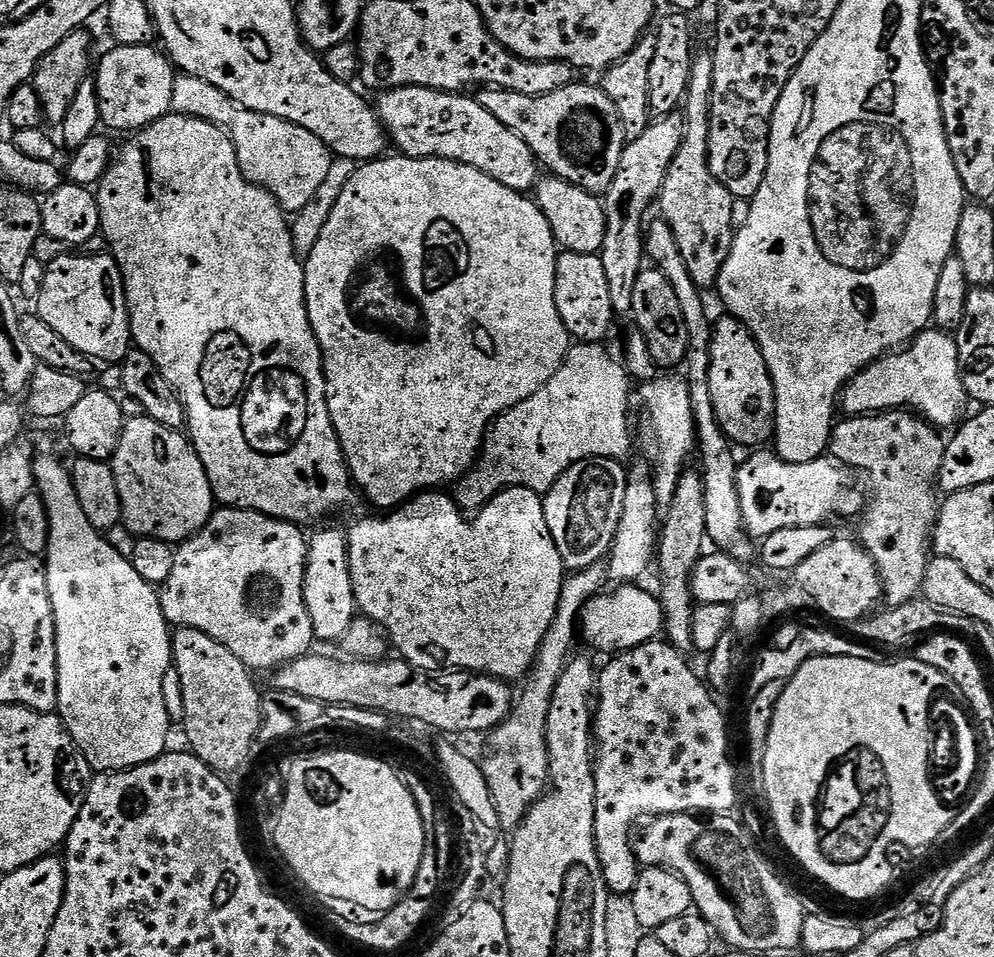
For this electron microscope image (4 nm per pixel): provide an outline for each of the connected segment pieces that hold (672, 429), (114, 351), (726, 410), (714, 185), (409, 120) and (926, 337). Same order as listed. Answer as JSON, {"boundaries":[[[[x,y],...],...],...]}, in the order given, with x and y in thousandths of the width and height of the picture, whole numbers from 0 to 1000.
{"boundaries":[[[[680,391],[663,392],[659,397],[645,404],[650,426],[658,441],[658,449],[662,456],[662,483],[659,482],[658,485],[657,502],[660,526],[666,531],[673,530],[676,526],[683,502],[691,490],[690,483],[695,474],[697,478],[702,464],[693,401],[689,394],[676,392]]],[[[67,265],[47,277],[38,329],[50,345],[58,345],[74,366],[92,372],[94,377],[124,378],[135,364],[125,287],[112,266],[86,266]]],[[[728,328],[723,335],[719,335],[716,345],[716,358],[713,359],[714,366],[714,416],[718,420],[718,433],[726,445],[726,449],[737,465],[761,464],[757,466],[769,466],[778,459],[779,444],[781,441],[781,413],[777,396],[773,390],[773,383],[769,377],[767,366],[763,357],[757,351],[752,339],[747,333],[741,332],[736,328]]],[[[701,57],[696,64],[696,76],[692,87],[692,98],[688,101],[686,118],[689,125],[689,144],[685,156],[673,173],[668,193],[662,208],[663,225],[678,240],[678,249],[682,249],[682,259],[686,261],[686,270],[690,270],[690,282],[694,282],[694,290],[706,303],[719,298],[724,290],[730,270],[736,260],[738,250],[738,207],[712,172],[712,154],[714,153],[714,130],[716,123],[716,91],[718,90],[718,69],[715,57]]],[[[392,92],[385,97],[386,100],[380,108],[380,120],[386,136],[390,139],[390,145],[396,152],[397,158],[407,163],[415,163],[418,167],[456,167],[469,173],[477,173],[477,178],[485,178],[497,190],[505,190],[518,201],[534,202],[539,196],[545,184],[545,172],[539,166],[539,162],[493,115],[483,110],[482,103],[473,101],[471,98],[460,98],[457,96],[442,96],[436,92]]],[[[931,345],[908,366],[874,380],[847,411],[847,426],[853,435],[916,428],[946,449],[961,448],[971,438],[974,422],[976,415],[966,391],[962,351],[950,345]]]]}

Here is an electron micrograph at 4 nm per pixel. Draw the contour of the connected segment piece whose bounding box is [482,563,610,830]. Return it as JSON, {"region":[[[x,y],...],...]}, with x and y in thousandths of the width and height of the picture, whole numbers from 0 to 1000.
{"region":[[[607,588],[574,599],[568,605],[565,621],[561,625],[557,650],[553,650],[553,658],[549,658],[549,667],[545,669],[545,675],[539,684],[539,693],[529,711],[531,716],[524,727],[522,724],[510,750],[493,766],[495,787],[485,794],[485,801],[489,817],[495,827],[499,848],[503,852],[503,860],[508,866],[522,865],[532,844],[552,822],[549,754],[553,750],[553,734],[576,684],[575,672],[581,669],[584,642],[598,624],[609,618],[611,610],[608,609],[613,609],[613,606],[611,592]]]}

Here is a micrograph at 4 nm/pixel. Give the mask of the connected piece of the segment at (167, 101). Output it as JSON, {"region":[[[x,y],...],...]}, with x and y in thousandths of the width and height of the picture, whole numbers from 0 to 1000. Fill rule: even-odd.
{"region":[[[123,46],[114,51],[114,54],[109,54],[102,61],[101,73],[95,77],[98,79],[95,87],[98,102],[101,103],[101,123],[105,134],[136,140],[173,117],[178,76],[168,57],[153,46]]]}

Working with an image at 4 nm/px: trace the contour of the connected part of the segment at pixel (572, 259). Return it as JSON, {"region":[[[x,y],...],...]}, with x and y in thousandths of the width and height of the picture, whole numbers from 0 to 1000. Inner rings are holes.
{"region":[[[564,262],[559,270],[559,302],[557,311],[561,316],[561,328],[569,345],[580,356],[604,357],[612,347],[618,333],[613,296],[609,279],[603,266]]]}

